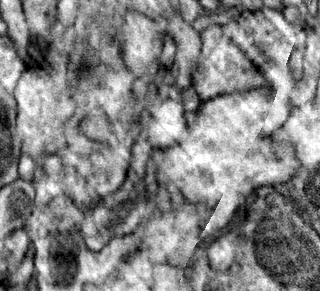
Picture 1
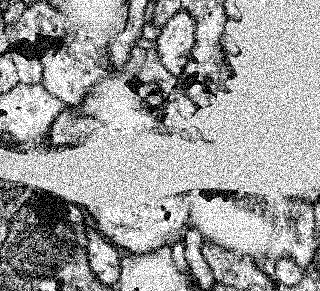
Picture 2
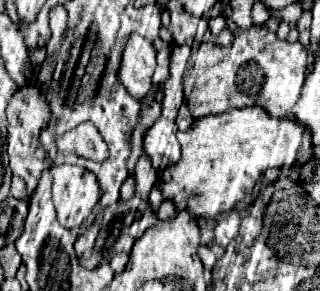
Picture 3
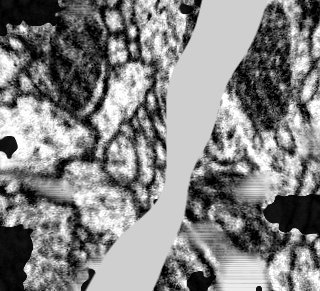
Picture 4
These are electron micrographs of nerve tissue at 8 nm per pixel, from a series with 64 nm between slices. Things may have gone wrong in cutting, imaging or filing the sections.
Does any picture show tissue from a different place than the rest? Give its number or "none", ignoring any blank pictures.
none

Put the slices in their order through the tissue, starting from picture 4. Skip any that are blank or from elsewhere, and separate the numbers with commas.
4, 3, 1, 2

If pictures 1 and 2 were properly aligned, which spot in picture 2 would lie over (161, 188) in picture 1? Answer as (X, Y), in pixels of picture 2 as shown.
(185, 231)

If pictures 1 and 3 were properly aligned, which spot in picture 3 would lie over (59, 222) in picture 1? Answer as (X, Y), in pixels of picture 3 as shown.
(51, 241)

